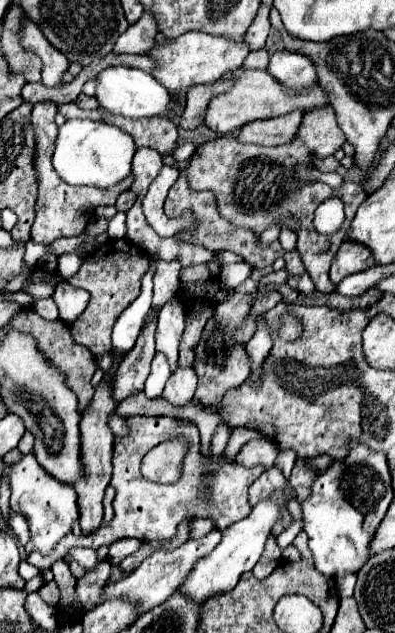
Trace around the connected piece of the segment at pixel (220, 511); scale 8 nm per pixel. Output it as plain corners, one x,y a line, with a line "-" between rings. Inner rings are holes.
133,417
127,419
129,425
129,435
125,439
115,439
115,453
113,453
113,477
111,477
111,487
117,491
115,495
115,517
109,525
103,525
101,531
91,533
91,535
79,535
75,537
73,533
57,543
57,549
51,555
41,555
41,553
31,553
27,561
35,565
41,571
51,569
51,565
59,559
63,559
71,547
91,547
99,549
101,545
111,545
113,541
119,539
129,539
135,537
139,541
165,541
175,535
177,525
185,521
187,517
205,517
215,523
217,529
225,529
233,525
235,521
247,517
251,513
251,505
247,501
247,487
263,473
263,465
255,467
243,467
237,461
227,461
225,455
217,459
203,457
199,453
199,429
191,421
179,421
171,417
-
175,435
183,435
189,441
189,451
183,461
183,475
177,483
173,485
161,485
147,481
141,471
141,459
145,453
153,447
153,441
167,441
-
209,465
215,465
213,473
205,471

